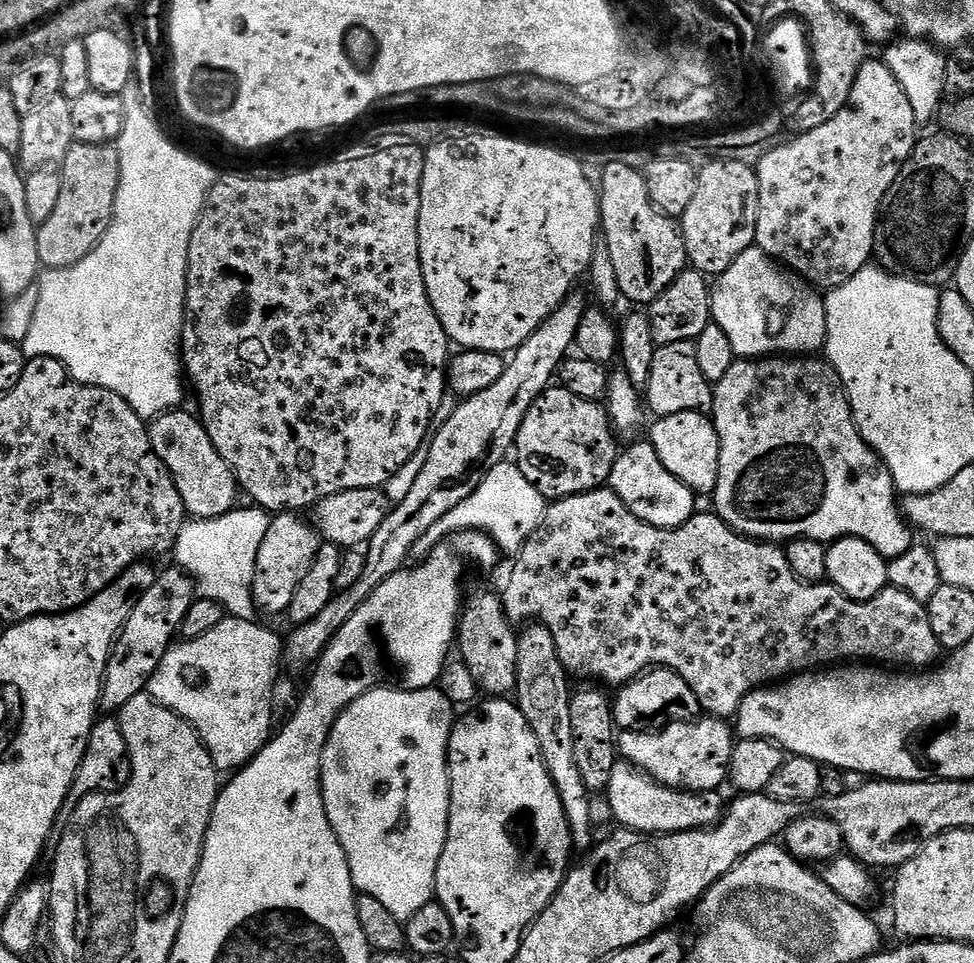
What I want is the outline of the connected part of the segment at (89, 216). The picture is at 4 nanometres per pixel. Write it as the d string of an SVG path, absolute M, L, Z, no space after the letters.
M72 144L66 158L60 161L61 180L58 202L50 218L36 230L38 258L45 269L72 268L106 234L114 214L114 198L118 192L120 156L112 144Z

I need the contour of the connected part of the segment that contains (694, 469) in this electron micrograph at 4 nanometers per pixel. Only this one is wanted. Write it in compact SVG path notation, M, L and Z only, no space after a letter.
M683 412L661 416L652 428L650 443L662 458L662 466L678 478L686 487L701 497L711 497L718 482L718 454L720 453L720 439L716 427L711 419L702 412Z

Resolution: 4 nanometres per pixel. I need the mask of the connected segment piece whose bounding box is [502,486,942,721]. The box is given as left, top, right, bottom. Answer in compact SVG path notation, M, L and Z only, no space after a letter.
M607 486L591 488L588 492L579 492L573 496L563 496L560 500L551 501L545 507L544 517L534 530L534 534L530 534L527 542L520 547L519 552L515 553L513 560L516 561L512 564L512 573L504 584L504 592L502 591L504 612L516 626L523 625L525 622L546 625L550 634L554 636L558 658L569 673L576 675L577 672L580 676L589 676L592 679L589 681L599 682L607 687L620 688L636 679L645 670L669 668L682 677L686 686L690 686L690 690L694 690L701 709L709 717L723 721L735 717L741 702L757 688L783 681L801 672L820 670L825 666L839 665L841 662L875 662L880 666L909 664L909 669L924 670L931 665L928 663L936 655L941 655L942 649L938 638L934 638L934 630L930 630L927 607L912 598L910 594L889 586L869 600L851 600L830 583L807 584L804 580L798 579L790 570L784 557L783 547L772 542L754 540L751 536L743 536L742 533L734 531L723 518L711 511L708 512L697 511L685 524L677 528L659 528L650 526L634 514L630 514L622 498L618 498L618 494L614 494Z

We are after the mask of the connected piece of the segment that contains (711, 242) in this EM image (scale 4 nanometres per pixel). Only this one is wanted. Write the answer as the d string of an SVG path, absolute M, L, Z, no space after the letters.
M715 160L705 165L697 175L694 198L686 206L686 214L679 217L680 230L684 234L684 245L688 263L695 271L703 272L709 278L719 278L747 248L756 243L758 222L758 178L756 169L743 160Z

